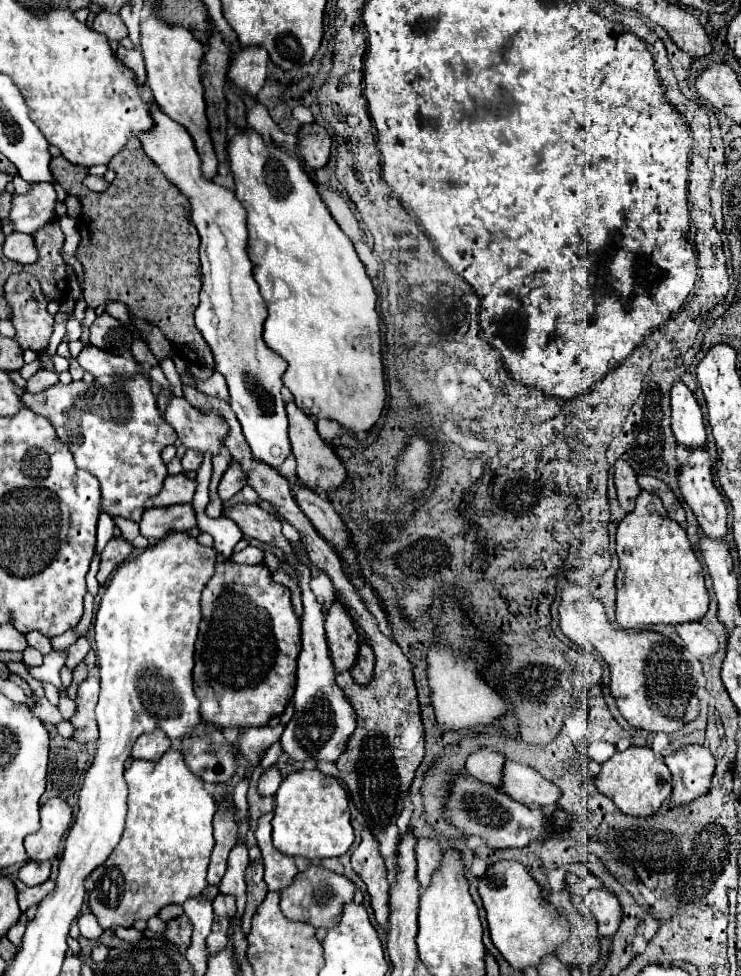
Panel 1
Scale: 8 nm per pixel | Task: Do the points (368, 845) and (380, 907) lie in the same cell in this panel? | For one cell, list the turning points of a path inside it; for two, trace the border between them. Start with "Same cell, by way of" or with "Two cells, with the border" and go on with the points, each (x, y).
Same cell, by way of (372, 860)

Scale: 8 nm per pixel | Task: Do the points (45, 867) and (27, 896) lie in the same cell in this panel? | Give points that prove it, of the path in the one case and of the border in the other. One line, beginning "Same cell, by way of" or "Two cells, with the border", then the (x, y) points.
Two cells, with the border (16, 876), (18, 876), (18, 878), (29, 887), (42, 885), (45, 881), (48, 881), (50, 879)

